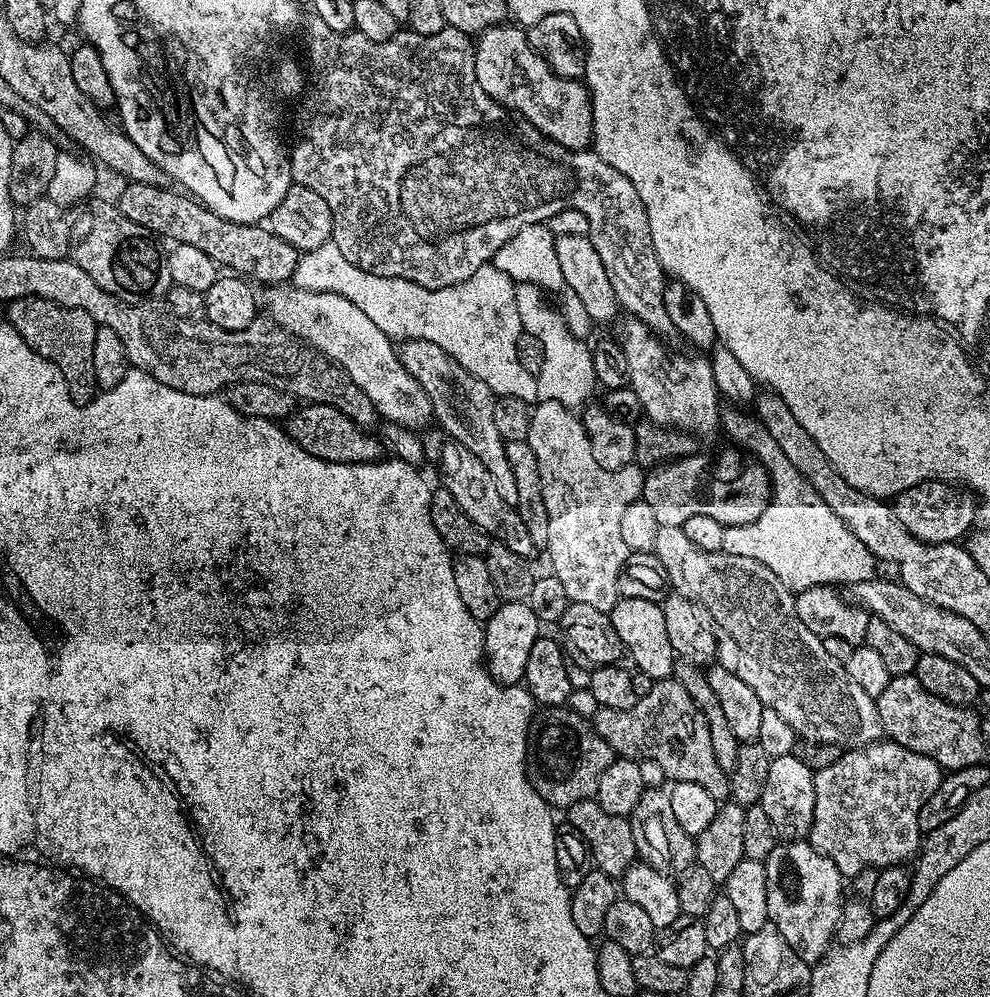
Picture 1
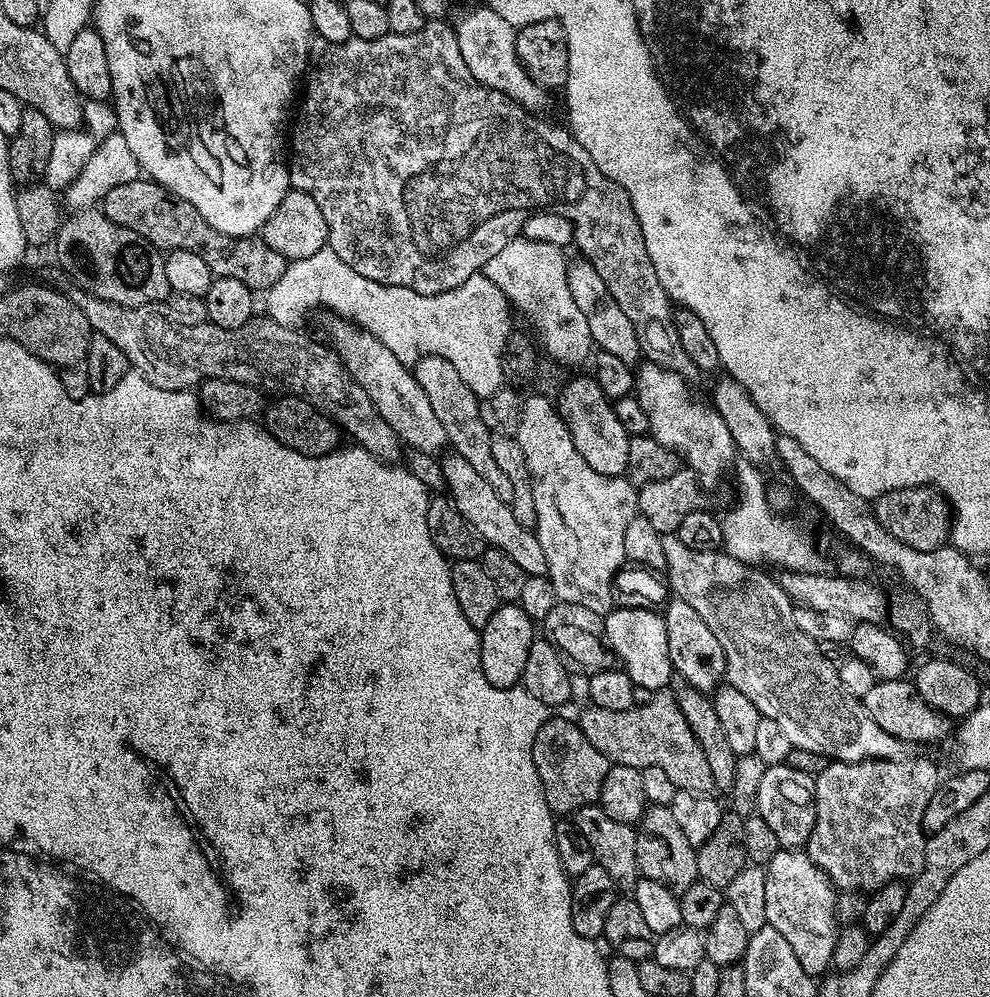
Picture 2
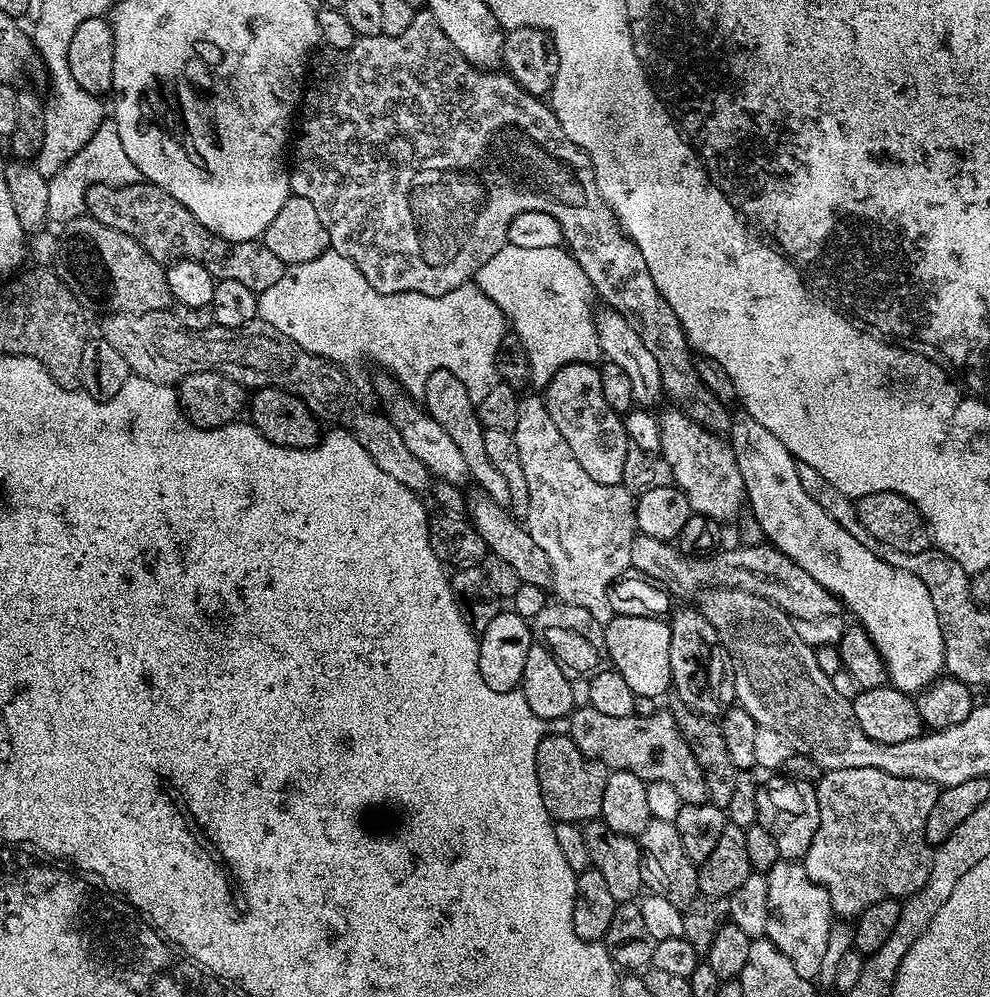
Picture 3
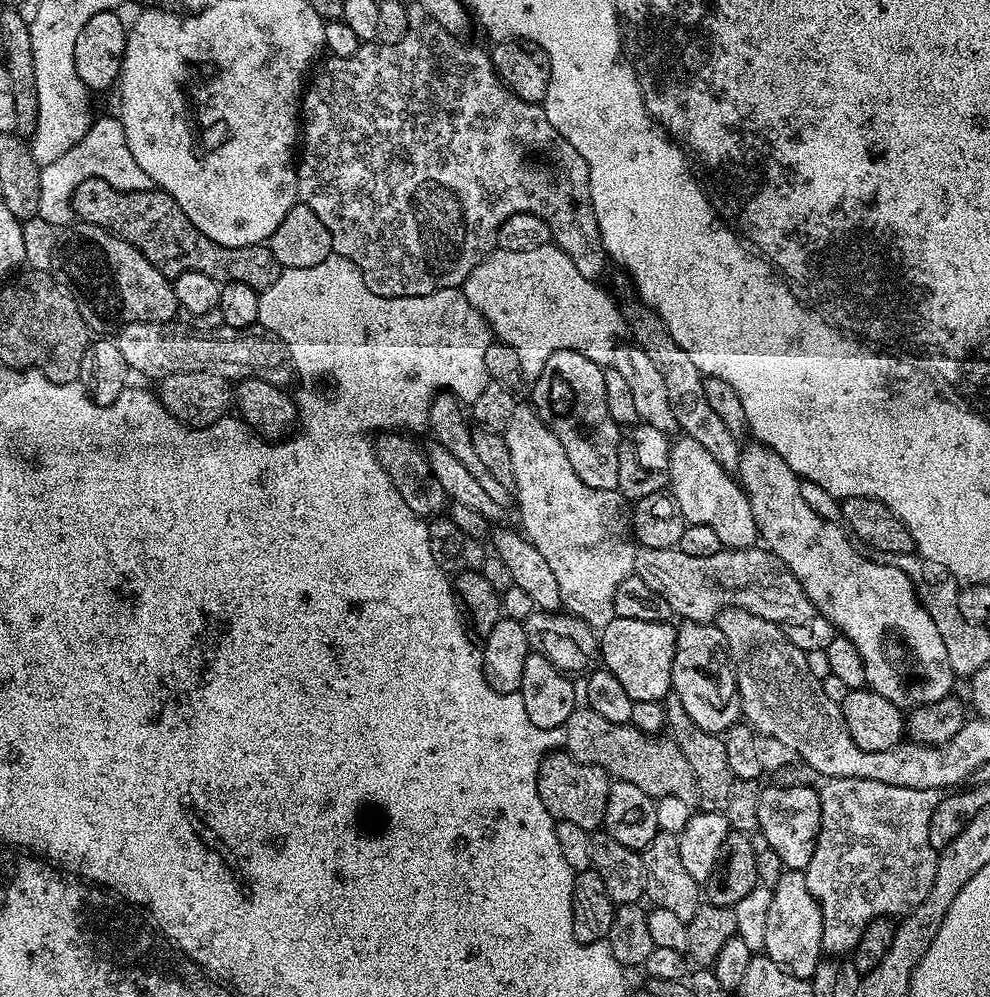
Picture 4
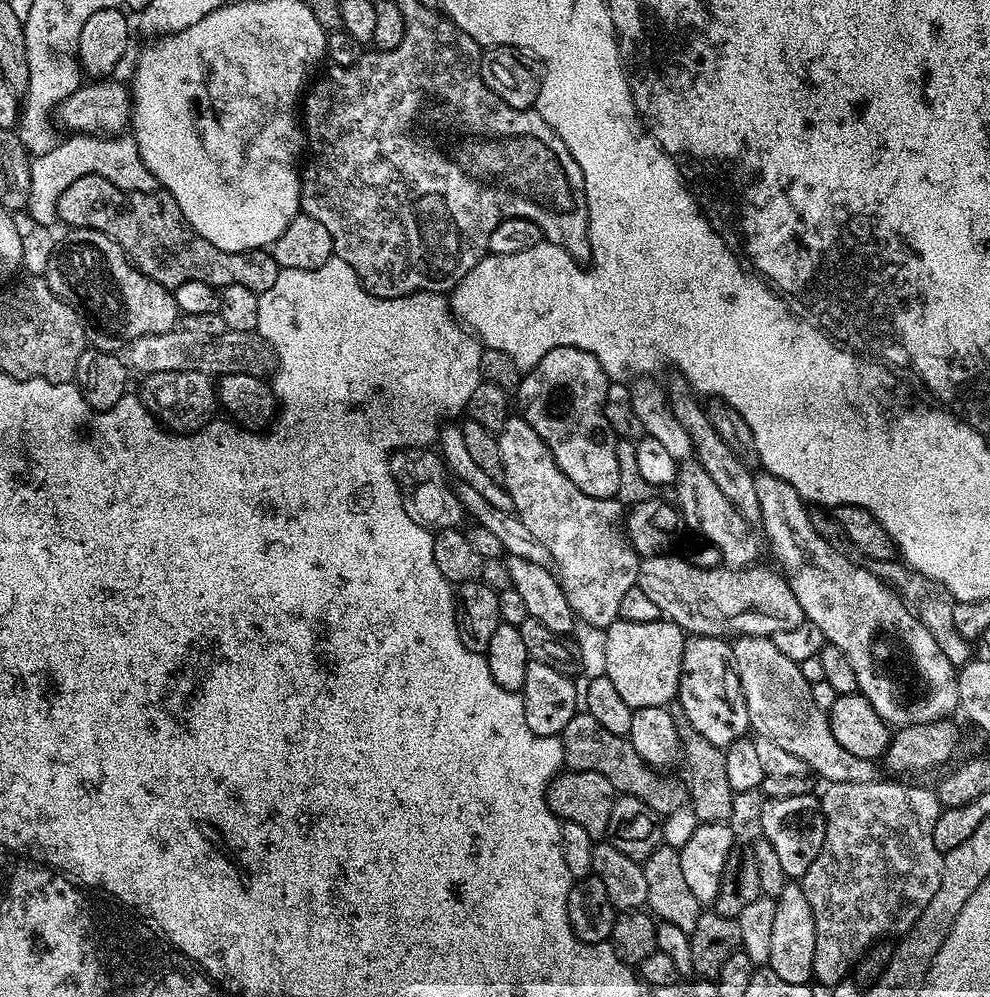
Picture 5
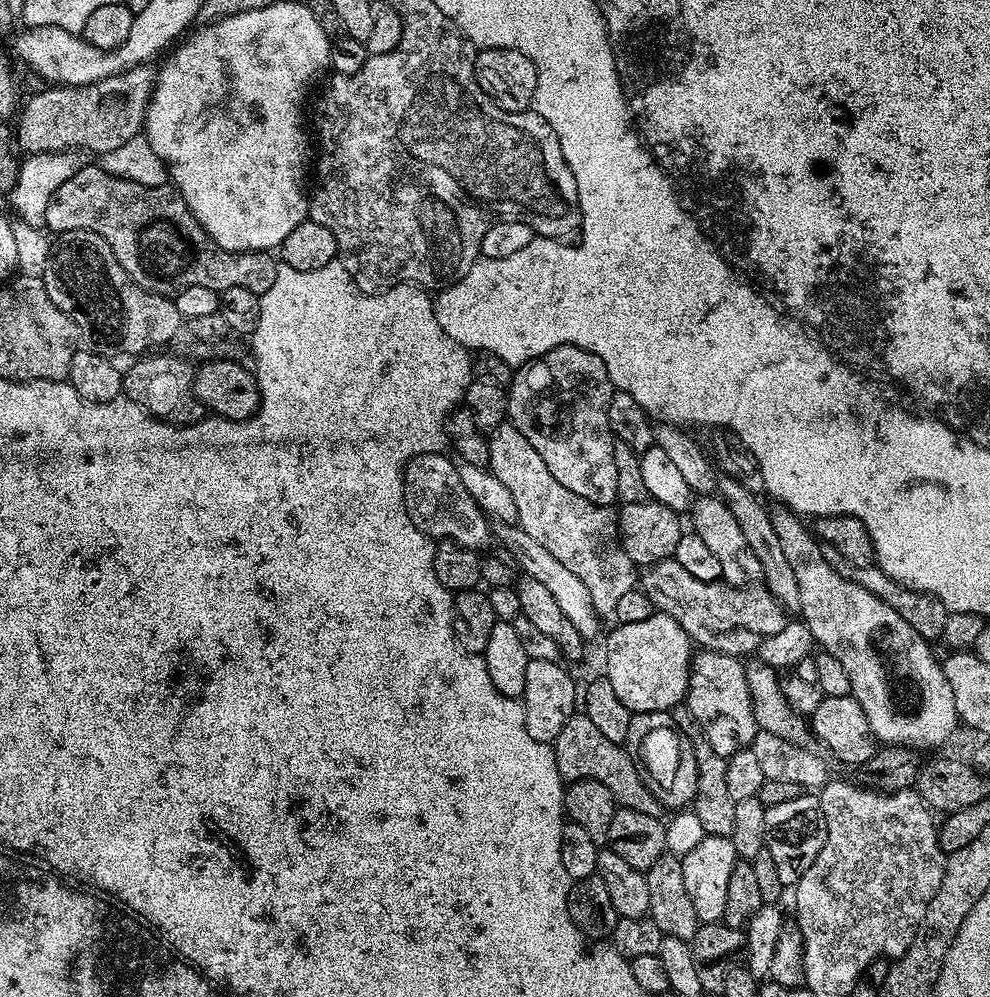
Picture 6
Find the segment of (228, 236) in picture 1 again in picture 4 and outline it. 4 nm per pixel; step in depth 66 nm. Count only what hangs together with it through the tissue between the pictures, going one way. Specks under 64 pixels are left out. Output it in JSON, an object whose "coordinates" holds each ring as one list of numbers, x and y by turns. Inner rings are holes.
{"coordinates":[[90,178,74,190,70,207,77,221,105,228,107,232,113,232,130,242,159,272,169,278,197,272,214,278,221,286,242,282,242,286,263,290,274,286,282,271,278,258,274,258,267,243,241,248,222,246,206,238,206,234,202,234,202,230,198,230,198,226,186,218,182,206,178,206,170,194,159,190,119,192,110,186,110,182]]}

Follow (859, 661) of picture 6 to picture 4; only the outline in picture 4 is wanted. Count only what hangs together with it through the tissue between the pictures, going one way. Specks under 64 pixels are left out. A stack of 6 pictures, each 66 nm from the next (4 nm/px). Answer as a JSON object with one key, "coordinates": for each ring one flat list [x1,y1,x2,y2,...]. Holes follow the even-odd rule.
{"coordinates":[[751,443,741,447,738,482,748,495,750,510,754,510,759,539,763,547,773,552,788,567,790,574,798,578,817,613,826,617,839,635,850,638,850,642,858,646,858,654,862,654,862,662,866,666,867,687,894,702,894,706,901,710,922,708,953,695,954,673,950,658,946,658,942,634,938,634,938,626,934,626,934,618,930,618,924,603,920,601,920,593,912,579,890,562,879,564,868,556,860,556,861,549,843,527,818,518,818,514,810,510,806,498,802,498,800,477,790,470,790,466,786,466,783,458,765,444]]}

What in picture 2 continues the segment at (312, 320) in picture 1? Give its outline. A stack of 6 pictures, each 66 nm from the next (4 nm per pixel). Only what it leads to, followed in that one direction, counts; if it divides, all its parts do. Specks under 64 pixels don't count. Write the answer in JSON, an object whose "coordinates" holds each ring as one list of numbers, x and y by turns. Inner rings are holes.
{"coordinates":[[332,318,328,328,332,331,331,343,346,370,352,375,354,382,358,382,358,386,366,390,366,398,374,402,374,410,378,410,378,414,386,418,387,424,392,427,394,434,398,434,401,442,409,449,416,449,430,456,443,453,449,447,448,435,442,422,438,422,438,417,434,415,430,398,426,398,426,390,422,390,422,386,416,381,413,369,403,364,381,340,374,338,374,334,365,332,351,322]]}

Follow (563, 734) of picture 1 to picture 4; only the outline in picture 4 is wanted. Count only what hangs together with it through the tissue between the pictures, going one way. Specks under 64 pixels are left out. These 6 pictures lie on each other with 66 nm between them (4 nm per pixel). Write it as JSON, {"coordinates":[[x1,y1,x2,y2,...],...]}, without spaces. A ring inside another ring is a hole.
{"coordinates":[[552,750,538,770,538,798,542,798,542,806,546,806,553,820,574,822,574,826,582,826,582,830,591,834,604,823,609,783,608,773,598,766,578,762,566,750]]}

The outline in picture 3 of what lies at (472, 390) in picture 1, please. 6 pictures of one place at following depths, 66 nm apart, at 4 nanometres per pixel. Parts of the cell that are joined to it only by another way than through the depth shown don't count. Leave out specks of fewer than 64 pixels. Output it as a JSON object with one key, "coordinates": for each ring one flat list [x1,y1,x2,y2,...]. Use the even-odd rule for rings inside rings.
{"coordinates":[[434,370,434,374,426,378,422,404,434,418,434,422,438,422,438,426,442,426,442,430,446,430,446,434,450,434,450,438,457,444,462,458,466,458,469,477,480,483,479,491,494,502,510,505,510,486,506,486,506,478,502,478,502,474,494,470,494,462,490,462,490,457,486,455,485,429,476,413,477,401,470,398,466,386,462,386,460,379,453,372]]}

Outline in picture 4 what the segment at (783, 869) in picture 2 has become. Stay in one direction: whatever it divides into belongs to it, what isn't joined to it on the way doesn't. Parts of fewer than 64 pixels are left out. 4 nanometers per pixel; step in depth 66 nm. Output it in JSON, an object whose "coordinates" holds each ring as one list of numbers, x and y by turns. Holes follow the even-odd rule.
{"coordinates":[[784,871,772,889,770,915,766,917,766,942,763,955,768,956,778,966,782,966,799,980,811,981,814,970,820,965,824,947,822,946,822,910,806,886,804,872]]}

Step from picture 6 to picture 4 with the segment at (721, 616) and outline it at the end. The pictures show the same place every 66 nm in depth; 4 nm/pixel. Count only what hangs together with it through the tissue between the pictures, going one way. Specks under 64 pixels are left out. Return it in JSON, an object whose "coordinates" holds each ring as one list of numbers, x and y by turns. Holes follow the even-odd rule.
{"coordinates":[[679,546,640,548,636,554,635,575,646,581,655,592,660,592,662,598,670,602,672,613,677,617,680,615,681,621,693,620,706,624,715,621,725,608,745,608,750,614,772,620,781,626,805,624,810,617,817,615,816,608,810,602,806,590,802,590,798,578,794,578,788,567,763,546,730,548,718,554,710,554,710,558,693,558,691,554,682,554]]}

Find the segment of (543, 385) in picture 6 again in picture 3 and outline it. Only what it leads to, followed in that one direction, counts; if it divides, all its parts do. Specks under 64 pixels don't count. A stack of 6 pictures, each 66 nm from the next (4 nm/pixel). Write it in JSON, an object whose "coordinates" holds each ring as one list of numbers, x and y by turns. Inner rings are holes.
{"coordinates":[[567,364,552,375,552,381,543,389,542,399,546,410,550,410,550,419,558,426,562,438,566,438,566,446,570,446,570,454,578,458,578,466,594,478,594,482,603,484,623,484,622,469,626,467,626,454,629,450,628,435,624,429,621,413,616,412,602,395,602,378,596,364]]}

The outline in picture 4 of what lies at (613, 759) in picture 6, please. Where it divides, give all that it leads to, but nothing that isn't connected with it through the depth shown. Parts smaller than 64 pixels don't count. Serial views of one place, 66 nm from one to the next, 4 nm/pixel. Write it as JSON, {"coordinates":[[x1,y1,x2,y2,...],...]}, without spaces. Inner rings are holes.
{"coordinates":[[589,707,574,709,570,718,566,718,563,730,563,747,578,762,598,766,612,780,634,782,634,786,646,790,646,794,653,798,673,795,691,806,698,805,698,782,694,780,694,770,690,770,690,762,686,762,686,754,682,754,675,740,660,740,664,738,659,735,647,736,631,722,606,722,602,714,594,714]]}

